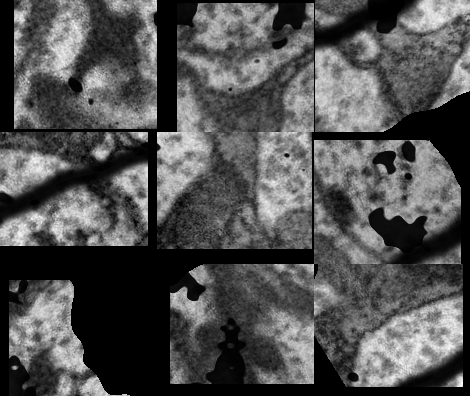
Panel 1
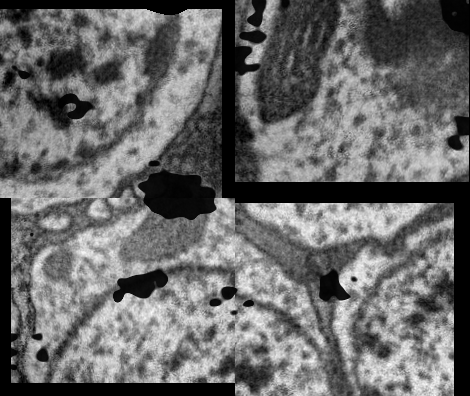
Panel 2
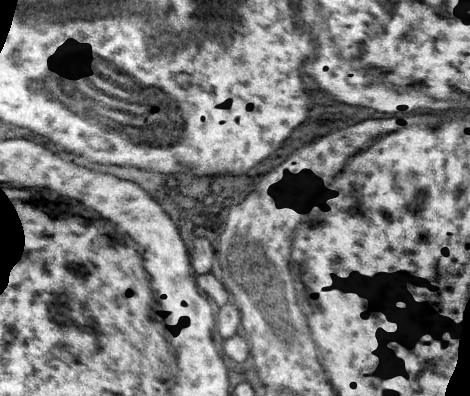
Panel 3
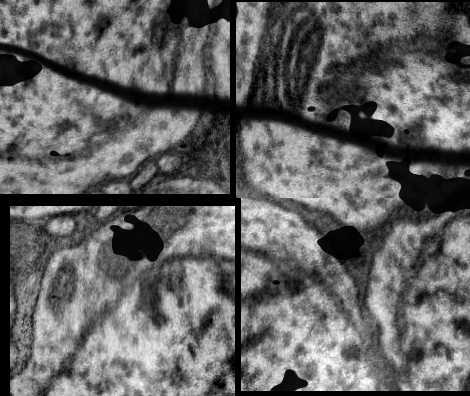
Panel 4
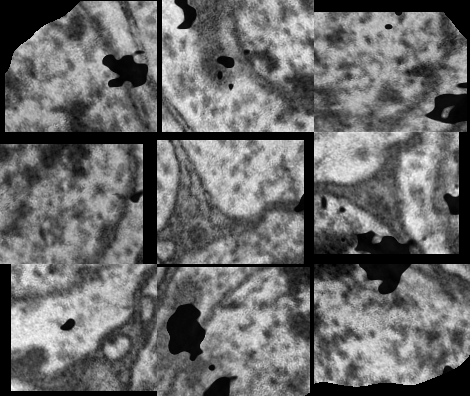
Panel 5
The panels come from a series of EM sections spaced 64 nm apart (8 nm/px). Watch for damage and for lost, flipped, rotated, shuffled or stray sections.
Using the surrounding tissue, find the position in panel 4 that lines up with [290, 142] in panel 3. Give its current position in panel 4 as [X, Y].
[309, 211]

